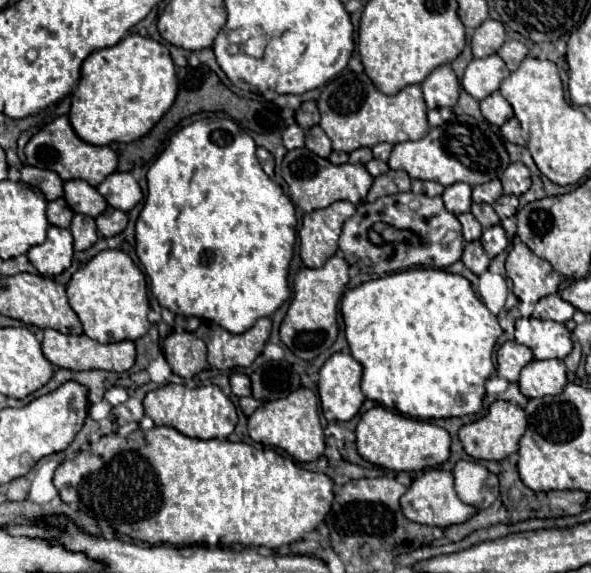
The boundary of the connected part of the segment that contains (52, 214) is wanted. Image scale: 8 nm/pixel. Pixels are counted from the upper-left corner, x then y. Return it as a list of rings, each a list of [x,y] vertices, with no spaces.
[[[59,198],[59,200],[53,200],[53,202],[47,204],[47,218],[49,218],[49,224],[51,224],[51,226],[69,228],[71,218],[73,218],[73,212],[71,212],[71,208],[67,206],[65,198]]]

